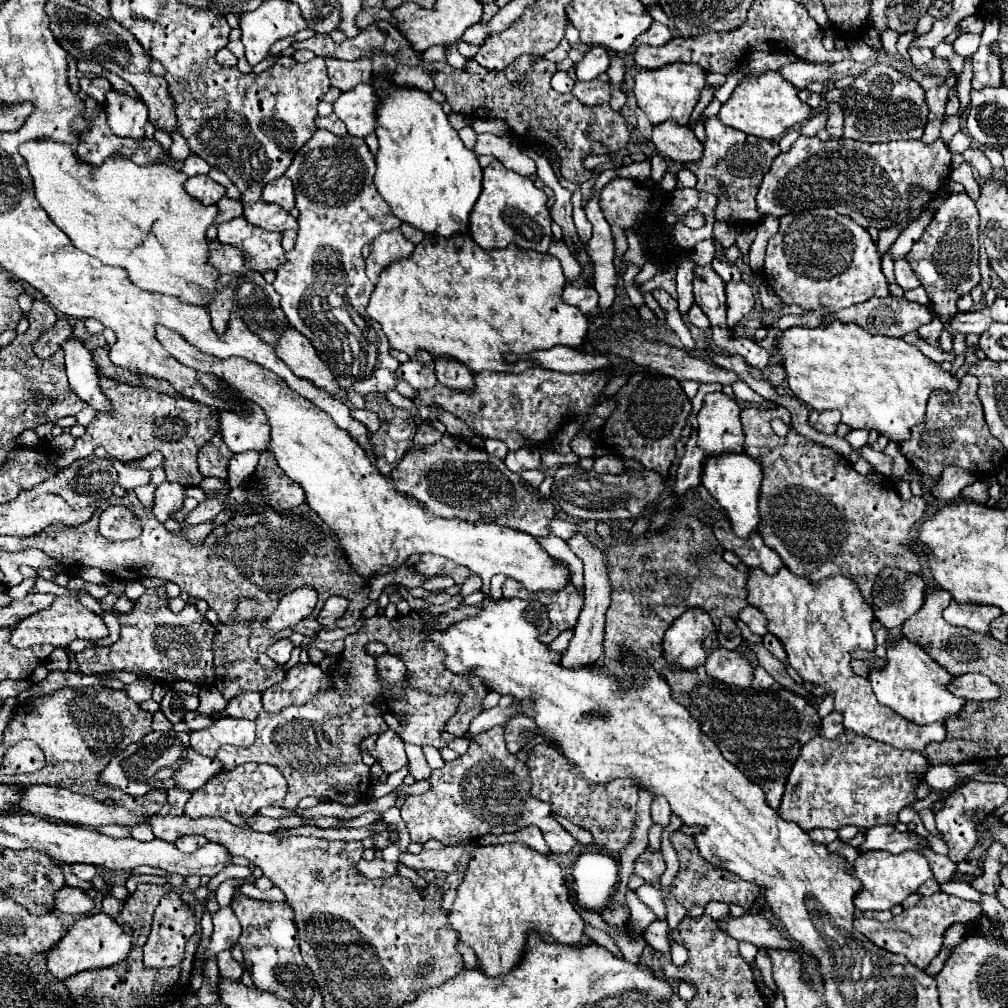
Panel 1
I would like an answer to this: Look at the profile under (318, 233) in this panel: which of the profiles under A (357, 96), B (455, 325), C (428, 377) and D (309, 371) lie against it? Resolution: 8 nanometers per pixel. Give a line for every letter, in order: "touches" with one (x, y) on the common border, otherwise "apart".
A: touches (355, 135)
B: touches (375, 319)
C: touches (395, 373)
D: touches (317, 354)

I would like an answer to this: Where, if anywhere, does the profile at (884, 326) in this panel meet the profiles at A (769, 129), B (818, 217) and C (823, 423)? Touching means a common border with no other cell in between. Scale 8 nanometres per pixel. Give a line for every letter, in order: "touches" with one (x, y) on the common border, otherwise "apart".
A: apart
B: touches (860, 303)
C: apart

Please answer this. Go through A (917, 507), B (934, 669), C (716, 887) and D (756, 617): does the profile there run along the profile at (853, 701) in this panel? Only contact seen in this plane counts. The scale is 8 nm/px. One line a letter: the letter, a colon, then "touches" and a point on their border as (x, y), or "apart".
A: touches (830, 577)
B: touches (895, 711)
C: apart
D: touches (763, 615)

